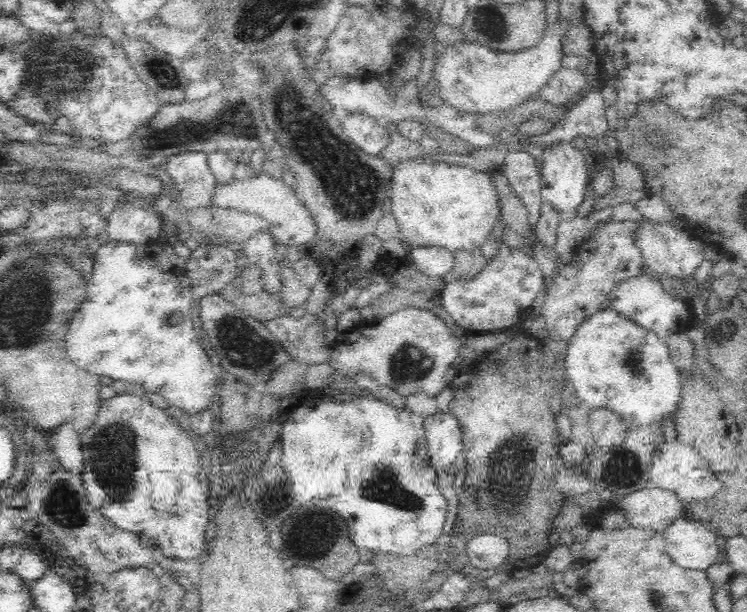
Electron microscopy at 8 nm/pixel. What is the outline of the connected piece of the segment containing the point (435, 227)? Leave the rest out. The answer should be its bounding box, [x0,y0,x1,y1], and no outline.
[390,157,501,253]

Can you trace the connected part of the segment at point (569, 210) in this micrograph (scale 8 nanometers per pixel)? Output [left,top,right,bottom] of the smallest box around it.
[538,140,592,216]

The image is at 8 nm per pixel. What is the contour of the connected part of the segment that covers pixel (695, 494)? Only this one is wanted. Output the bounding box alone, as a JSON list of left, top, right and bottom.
[649,437,724,504]

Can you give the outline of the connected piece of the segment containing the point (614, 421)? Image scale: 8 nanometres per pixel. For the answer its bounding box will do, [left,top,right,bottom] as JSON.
[589,408,630,448]

